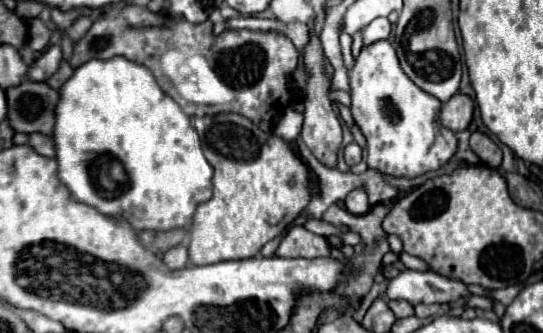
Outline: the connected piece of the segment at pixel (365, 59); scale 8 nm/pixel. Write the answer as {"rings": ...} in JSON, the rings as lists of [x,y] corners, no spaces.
{"rings":[[[375,41],[371,45],[365,45],[355,59],[353,69],[349,71],[349,83],[351,83],[351,113],[361,129],[361,133],[367,139],[367,165],[369,169],[377,169],[391,177],[417,177],[431,169],[441,169],[447,165],[455,151],[457,151],[457,139],[451,129],[445,129],[439,121],[439,109],[441,101],[433,95],[419,89],[401,69],[395,47],[389,41]]]}

